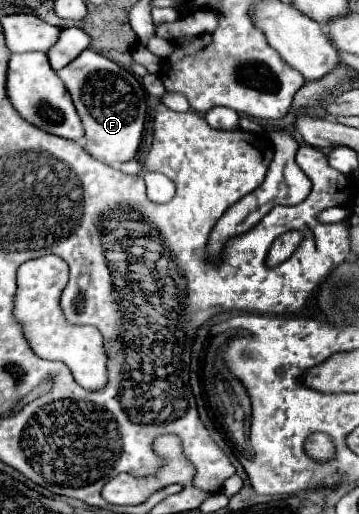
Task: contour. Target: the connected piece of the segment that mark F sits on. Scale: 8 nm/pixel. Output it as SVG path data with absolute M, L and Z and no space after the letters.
M85 49L69 65L57 71L57 75L63 79L83 121L87 139L85 151L107 165L131 161L141 143L145 123L145 93L135 75L93 49Z

